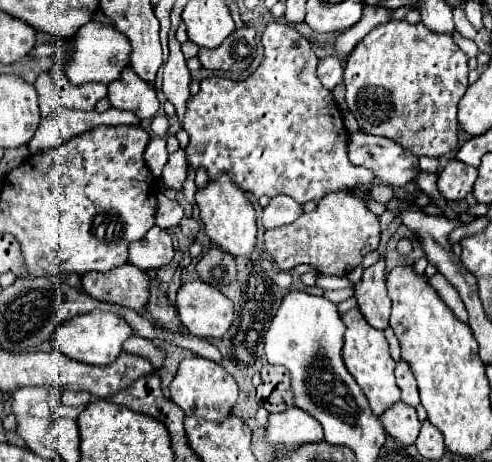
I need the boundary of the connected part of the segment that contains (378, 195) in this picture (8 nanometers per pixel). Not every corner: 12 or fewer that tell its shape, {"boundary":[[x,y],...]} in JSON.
{"boundary":[[372,184],[368,188],[370,200],[390,202],[394,198],[386,184]]}

